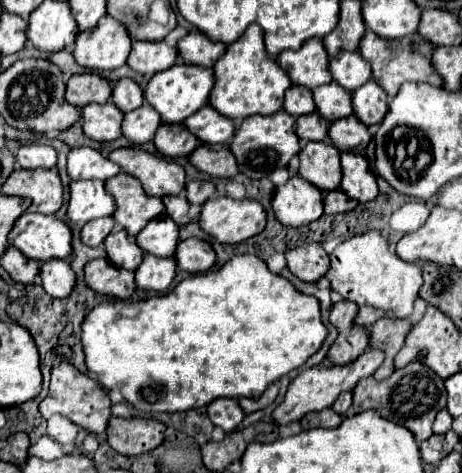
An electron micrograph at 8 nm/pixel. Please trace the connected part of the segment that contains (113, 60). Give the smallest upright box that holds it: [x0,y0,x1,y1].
[75,16,129,70]

